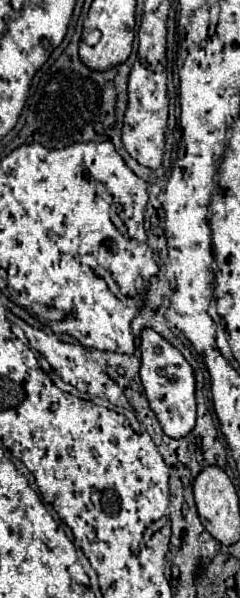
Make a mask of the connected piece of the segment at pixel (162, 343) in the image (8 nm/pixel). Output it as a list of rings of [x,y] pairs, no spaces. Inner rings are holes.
[[[154,329],[142,331],[142,367],[140,377],[146,391],[146,397],[150,401],[150,409],[158,417],[164,433],[172,439],[186,437],[194,425],[196,425],[196,377],[190,367],[190,363],[184,359],[184,355],[168,343],[162,335],[158,335]]]

